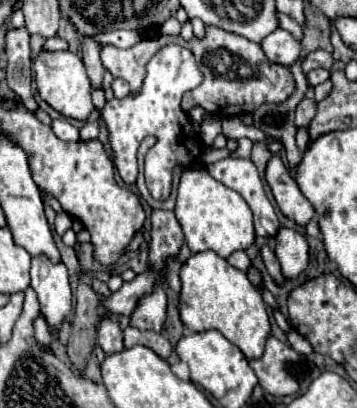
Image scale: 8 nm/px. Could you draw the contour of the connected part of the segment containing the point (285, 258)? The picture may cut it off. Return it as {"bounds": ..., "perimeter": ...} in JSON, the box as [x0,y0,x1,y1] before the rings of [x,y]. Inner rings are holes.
{"bounds":[275,228,309,280],"perimeter":[[[281,228],[275,238],[277,238],[275,256],[281,264],[281,272],[287,280],[293,280],[309,266],[307,240],[303,234],[299,234],[291,228]]]}

